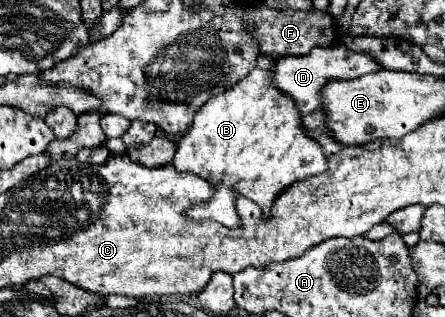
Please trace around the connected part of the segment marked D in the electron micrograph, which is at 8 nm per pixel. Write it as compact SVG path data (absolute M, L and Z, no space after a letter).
M334 42L334 44L324 46L324 48L312 48L304 56L280 58L278 64L274 66L274 72L276 72L274 86L280 88L282 92L286 92L288 96L292 96L298 102L298 110L302 114L310 114L310 112L322 108L320 92L324 90L324 84L338 80L338 78L340 80L360 78L364 74L372 74L378 70L380 70L380 64L376 64L376 60L372 60L372 56L368 56L366 52L352 52L346 44Z

